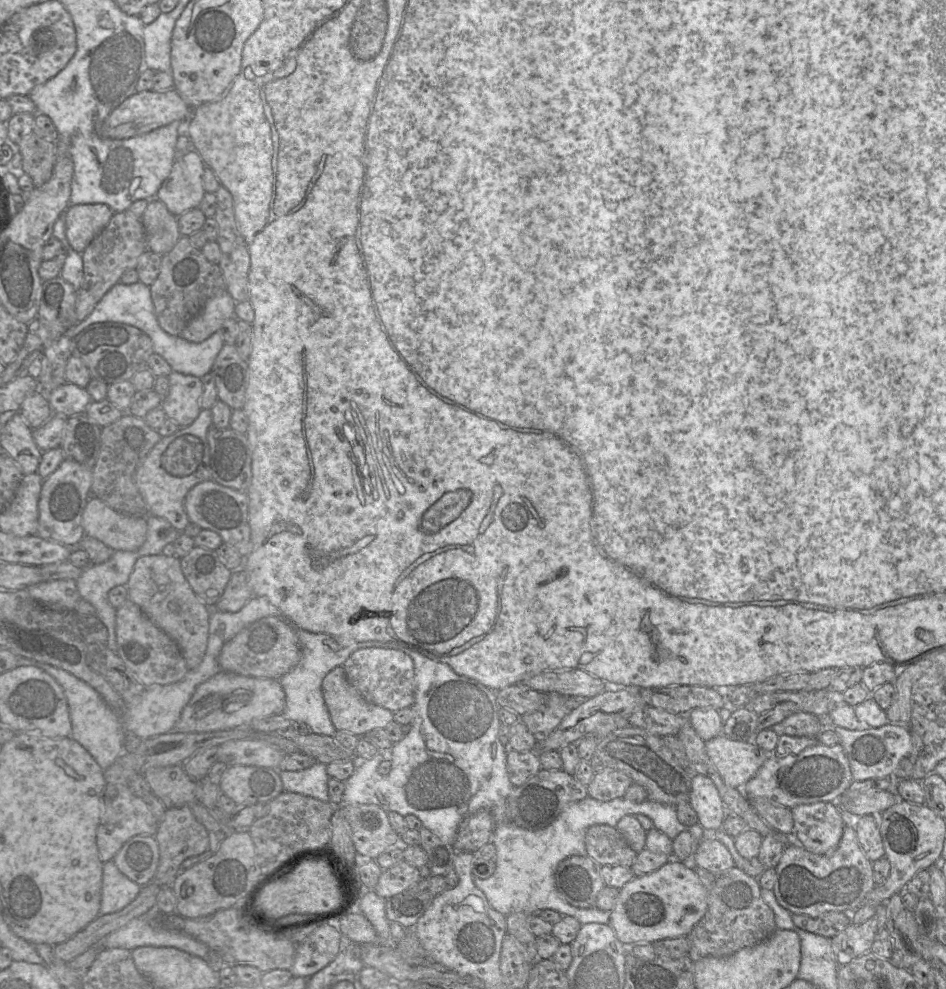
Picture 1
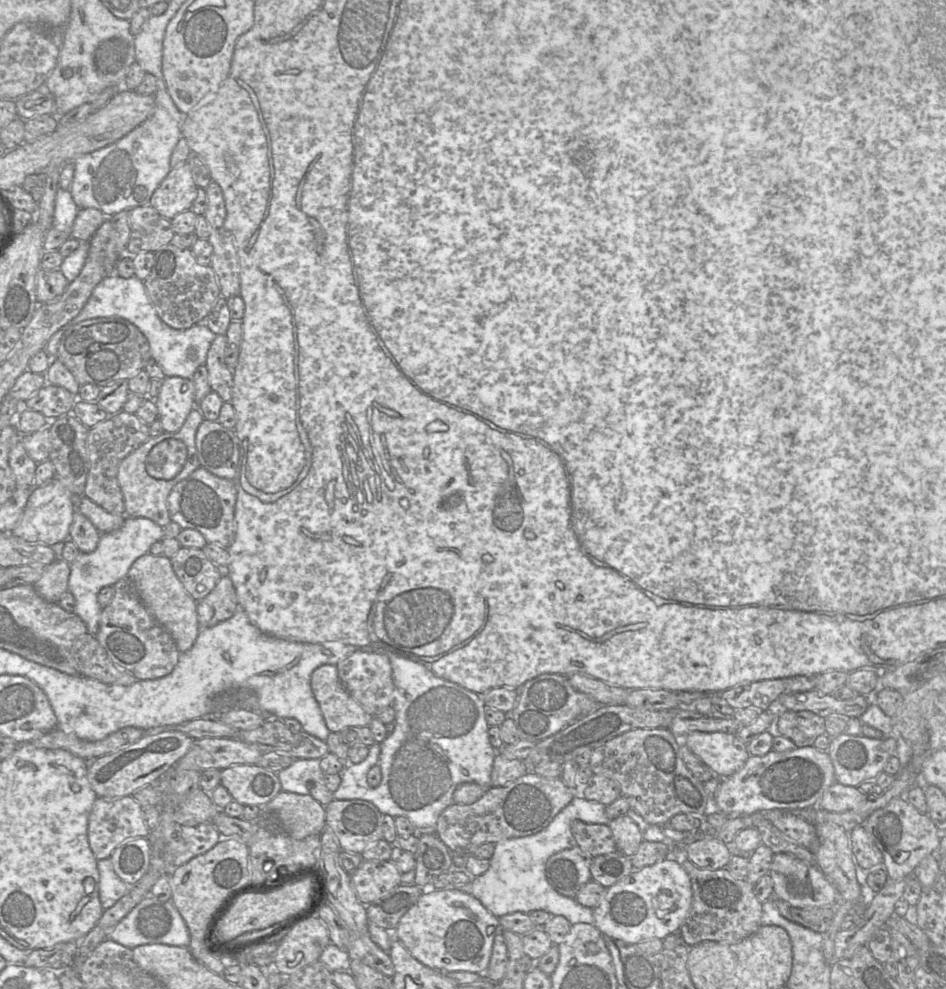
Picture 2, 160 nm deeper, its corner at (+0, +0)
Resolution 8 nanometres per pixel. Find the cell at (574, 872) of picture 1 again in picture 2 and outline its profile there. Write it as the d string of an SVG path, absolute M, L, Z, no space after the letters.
M578 845L560 851L547 860L546 878L559 894L575 898L580 888L592 880L590 872L592 858Z

